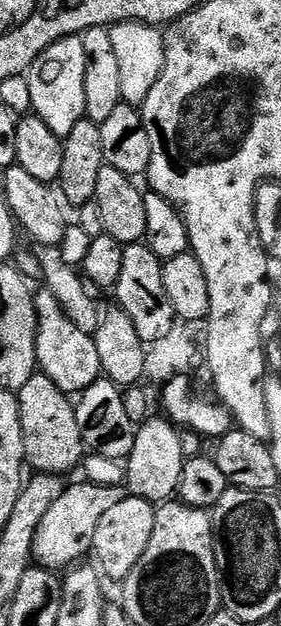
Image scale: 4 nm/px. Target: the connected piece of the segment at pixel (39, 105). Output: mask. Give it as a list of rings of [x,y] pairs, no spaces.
[[[81,35],[69,36],[44,50],[32,62],[32,66],[25,73],[28,82],[28,94],[31,95],[30,106],[33,115],[40,118],[40,122],[52,134],[65,138],[76,126],[76,122],[86,119],[84,106],[84,70],[86,69],[86,55],[82,45]]]

